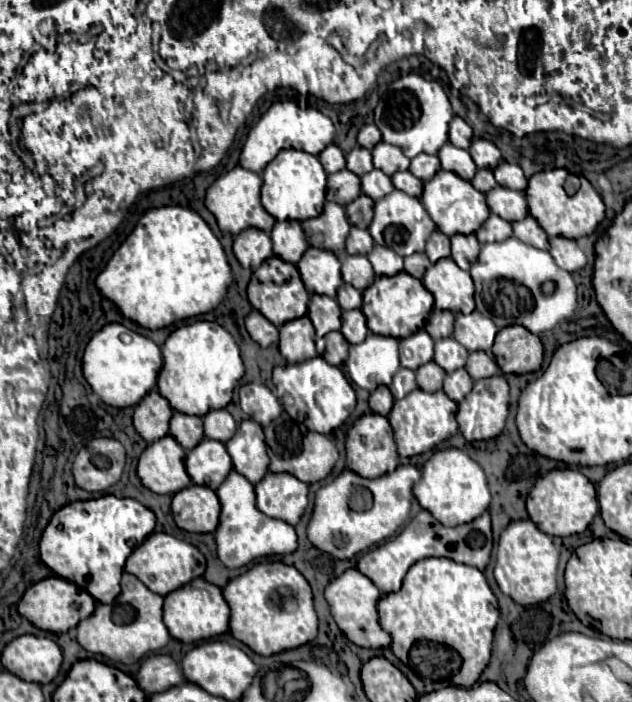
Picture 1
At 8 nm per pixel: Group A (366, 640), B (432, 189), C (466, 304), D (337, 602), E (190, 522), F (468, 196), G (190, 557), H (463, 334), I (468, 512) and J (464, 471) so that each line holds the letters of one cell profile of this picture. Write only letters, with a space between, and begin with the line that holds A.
A D
B F
C
E
G
H
I J

